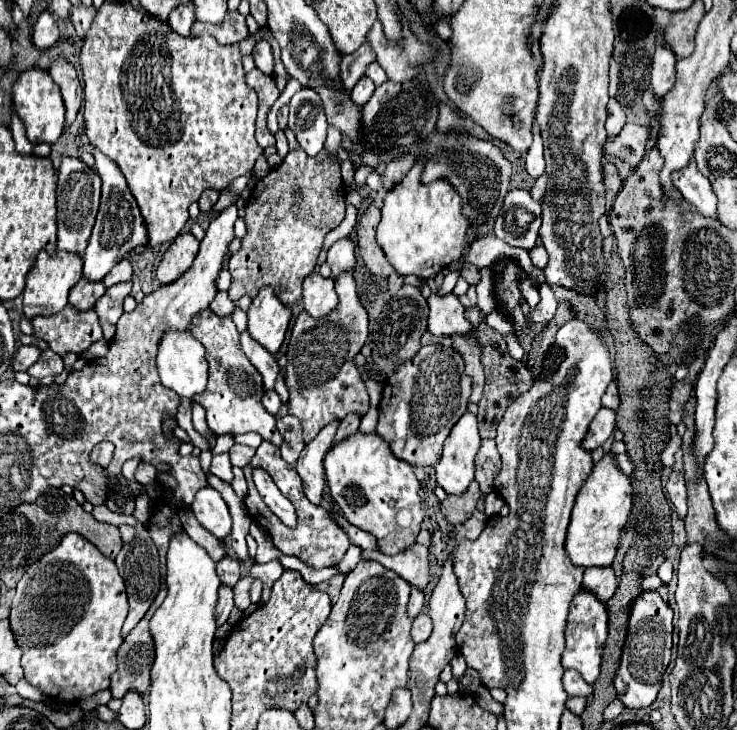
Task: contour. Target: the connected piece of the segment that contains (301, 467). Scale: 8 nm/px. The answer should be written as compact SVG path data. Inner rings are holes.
M332 421L328 423L300 453L298 461L296 461L296 469L298 475L304 483L304 493L308 497L310 503L320 505L322 503L322 491L326 487L326 477L324 477L324 455L330 449L336 429L338 429L340 421Z

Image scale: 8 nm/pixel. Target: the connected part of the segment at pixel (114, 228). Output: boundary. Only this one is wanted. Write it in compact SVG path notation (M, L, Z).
M94 149L94 159L96 159L96 173L102 179L102 201L100 201L100 211L96 217L96 225L94 225L94 233L90 237L90 245L86 247L86 253L82 255L84 261L84 269L82 269L82 277L88 281L102 281L104 275L120 261L124 259L130 251L134 251L138 245L148 241L148 233L146 233L146 225L144 219L140 215L138 203L132 197L124 175L120 173L118 165L110 159L106 159L98 149Z

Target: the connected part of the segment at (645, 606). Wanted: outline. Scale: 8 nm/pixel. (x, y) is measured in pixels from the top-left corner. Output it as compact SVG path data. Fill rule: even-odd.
M646 591L632 603L622 663L614 679L618 699L624 703L624 707L642 709L650 707L656 701L662 675L670 663L670 651L672 651L672 609L656 591Z

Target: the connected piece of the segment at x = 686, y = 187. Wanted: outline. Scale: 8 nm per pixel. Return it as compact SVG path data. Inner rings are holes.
M694 159L690 161L690 165L686 165L686 169L674 173L672 181L674 187L678 187L678 191L682 193L682 197L690 201L704 217L716 217L716 195L710 181L696 169Z

